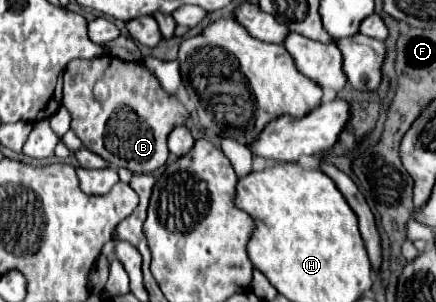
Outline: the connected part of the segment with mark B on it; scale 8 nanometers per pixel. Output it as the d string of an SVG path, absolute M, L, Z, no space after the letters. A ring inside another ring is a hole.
M113 55L75 59L65 69L63 107L71 113L71 129L83 145L103 157L111 167L127 167L133 173L153 173L167 161L169 133L185 125L189 111L177 97L167 95L151 71L139 61L123 61ZM103 79L109 87L107 99L99 101L93 85ZM121 143L121 149L119 149Z

